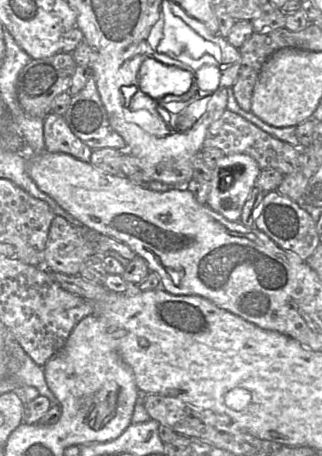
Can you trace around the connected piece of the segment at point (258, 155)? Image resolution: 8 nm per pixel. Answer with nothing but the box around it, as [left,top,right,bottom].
[202,109,300,175]

